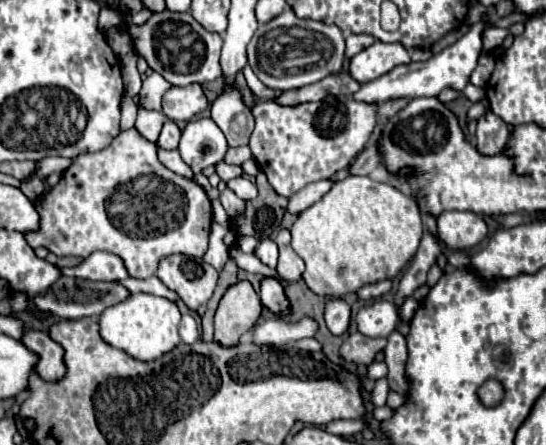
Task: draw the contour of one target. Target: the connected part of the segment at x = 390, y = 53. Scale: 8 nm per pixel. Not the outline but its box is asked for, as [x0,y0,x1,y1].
[349,41,409,83]

